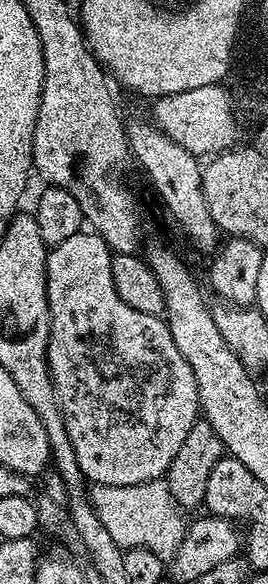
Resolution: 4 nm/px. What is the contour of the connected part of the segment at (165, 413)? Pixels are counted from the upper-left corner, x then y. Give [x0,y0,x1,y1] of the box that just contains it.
[45,233,200,486]

